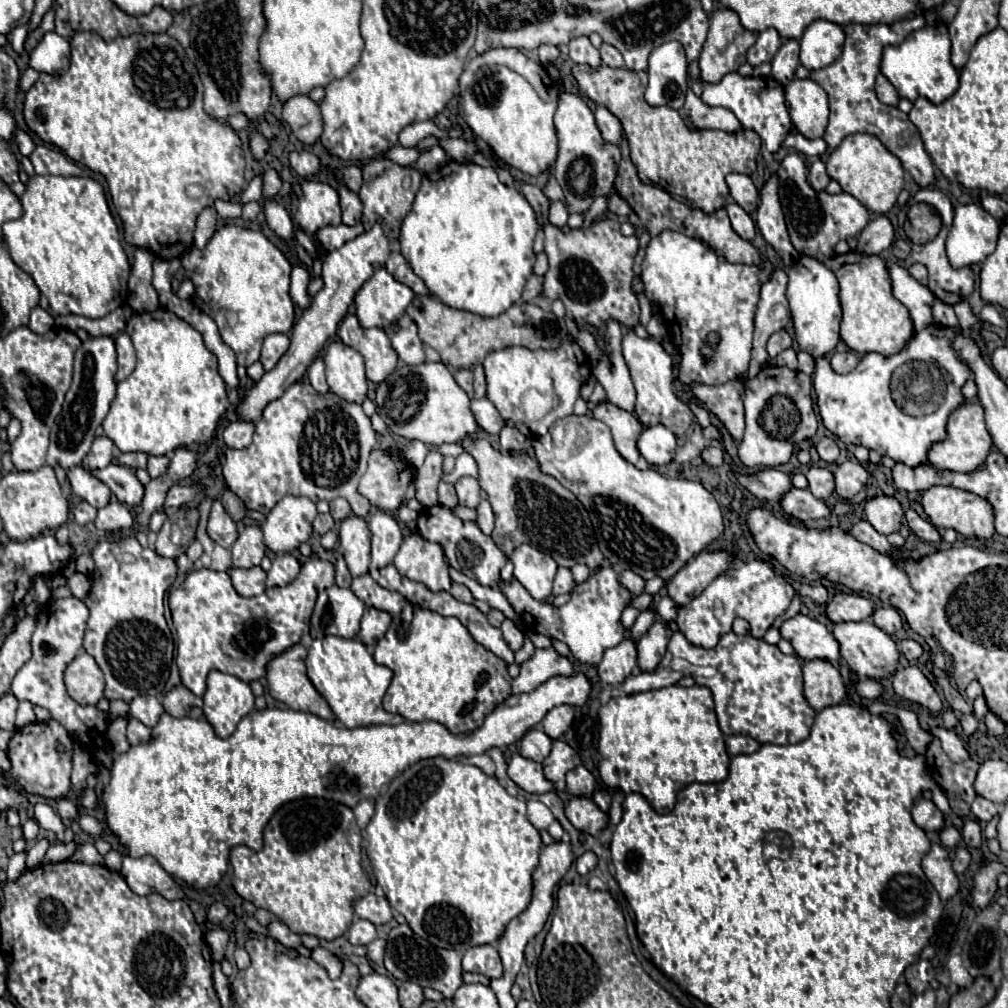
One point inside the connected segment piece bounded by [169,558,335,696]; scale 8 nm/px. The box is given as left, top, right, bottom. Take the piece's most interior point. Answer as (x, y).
(216, 629)

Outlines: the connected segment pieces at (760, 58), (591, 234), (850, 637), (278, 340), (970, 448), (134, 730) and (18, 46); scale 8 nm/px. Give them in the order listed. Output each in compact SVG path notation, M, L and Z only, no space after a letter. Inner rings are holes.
M775 28L759 32L757 34L757 42L747 52L747 62L751 66L759 66L763 62L771 62L781 44L783 44L783 38L777 34Z
M601 218L587 230L577 228L563 232L555 226L545 226L545 254L549 258L549 272L545 274L543 294L549 300L561 298L567 314L579 326L603 326L609 318L633 328L639 322L639 302L631 290L633 258L639 250L635 236L623 236L619 222Z
M863 620L863 622L839 622L833 626L833 636L837 638L839 646L841 646L841 658L845 660L845 664L849 666L849 670L853 674L857 674L859 678L875 678L875 680L885 680L891 678L899 666L899 650L893 642L893 638L879 630L879 626L875 626L871 620Z
M269 334L263 340L263 350L261 350L261 364L265 370L271 370L277 360L287 352L289 348L289 336L287 334Z
M965 402L947 420L947 440L931 446L929 462L935 468L945 468L945 470L953 470L953 472L971 472L971 470L979 470L979 466L983 466L983 458L987 458L991 448L993 448L993 438L985 424L983 406Z
M129 718L129 726L127 726L127 740L131 746L143 744L151 738L151 728L147 728L145 724L141 724L135 718Z
M28 22L21 26L16 26L10 33L10 43L16 53L24 50L24 42L29 34Z

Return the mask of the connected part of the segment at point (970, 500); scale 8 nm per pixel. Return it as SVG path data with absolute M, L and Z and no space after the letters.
M933 486L923 494L921 504L931 524L937 528L953 528L965 538L991 538L995 532L993 526L995 516L991 504L985 498L979 498L977 494L971 494L967 490L959 490L951 486Z

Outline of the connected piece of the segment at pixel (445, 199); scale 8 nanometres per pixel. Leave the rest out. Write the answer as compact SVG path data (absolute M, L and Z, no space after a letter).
M451 162L423 178L413 208L403 220L399 244L413 272L443 304L481 316L497 316L521 300L523 286L533 274L533 240L537 228L535 212L525 196L517 188L505 186L493 168L483 168L473 162Z

